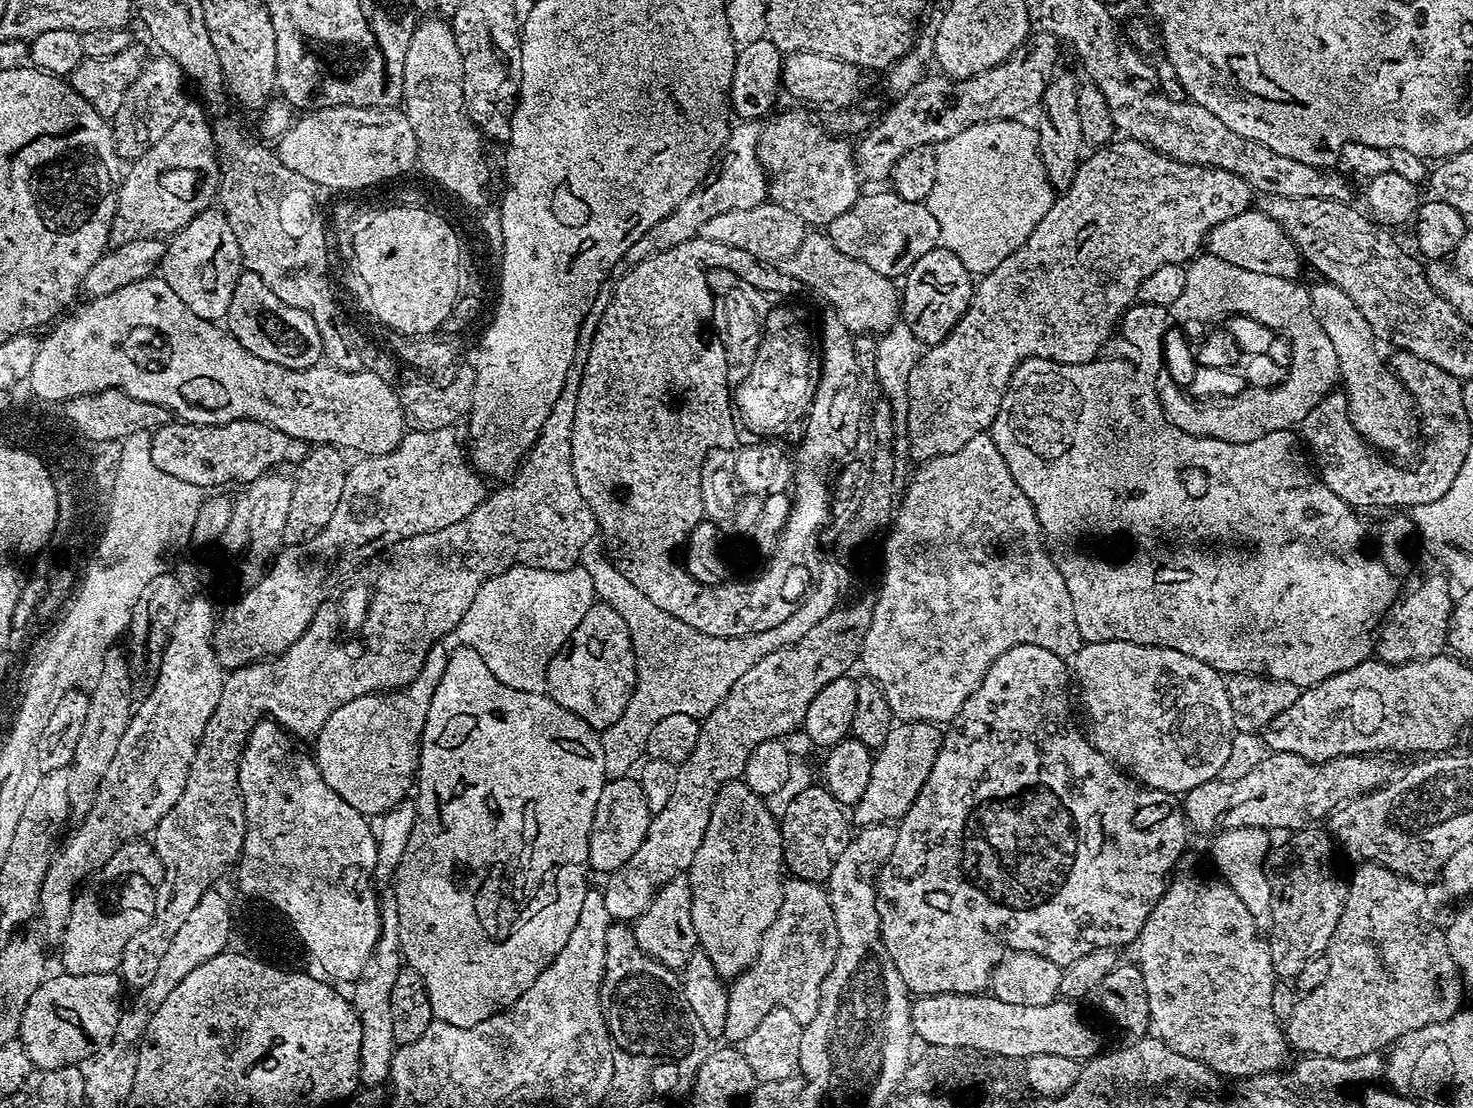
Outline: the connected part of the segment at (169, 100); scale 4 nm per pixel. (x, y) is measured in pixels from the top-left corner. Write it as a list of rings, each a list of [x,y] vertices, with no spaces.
[[[156,54],[145,61],[138,78],[127,88],[118,112],[110,120],[115,150],[123,161],[131,162],[142,156],[181,117],[188,103],[184,84],[184,71],[168,56]]]

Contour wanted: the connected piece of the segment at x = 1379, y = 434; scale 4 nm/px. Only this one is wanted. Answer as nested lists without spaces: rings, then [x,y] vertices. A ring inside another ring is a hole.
[[[1319,282],[1308,288],[1308,297],[1312,299],[1314,316],[1324,330],[1330,342],[1334,342],[1334,354],[1338,354],[1338,366],[1340,367],[1339,379],[1344,380],[1342,391],[1348,398],[1348,413],[1350,422],[1354,422],[1354,430],[1363,440],[1368,441],[1373,448],[1384,454],[1391,454],[1396,458],[1408,456],[1412,452],[1412,416],[1414,418],[1414,401],[1412,396],[1404,389],[1404,383],[1399,380],[1395,371],[1380,357],[1376,335],[1372,333],[1372,327],[1362,318],[1362,310],[1354,306],[1350,294],[1346,294],[1337,284]]]

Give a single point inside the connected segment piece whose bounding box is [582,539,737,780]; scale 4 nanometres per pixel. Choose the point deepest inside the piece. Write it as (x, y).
(676, 673)

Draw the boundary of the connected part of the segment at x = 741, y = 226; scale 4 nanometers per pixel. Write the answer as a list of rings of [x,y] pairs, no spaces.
[[[765,202],[750,206],[750,210],[732,210],[718,214],[718,218],[704,224],[703,231],[719,244],[746,250],[763,262],[788,262],[802,246],[806,225],[802,218],[798,218],[798,214],[790,214],[790,210],[782,210],[782,206]]]

